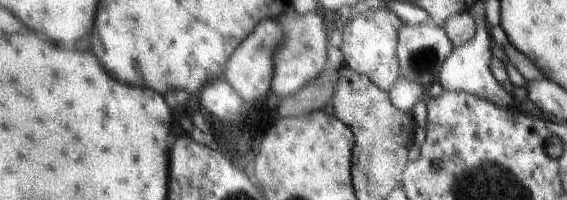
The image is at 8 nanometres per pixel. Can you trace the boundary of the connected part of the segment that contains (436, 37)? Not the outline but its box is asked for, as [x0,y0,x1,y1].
[397,23,454,88]

